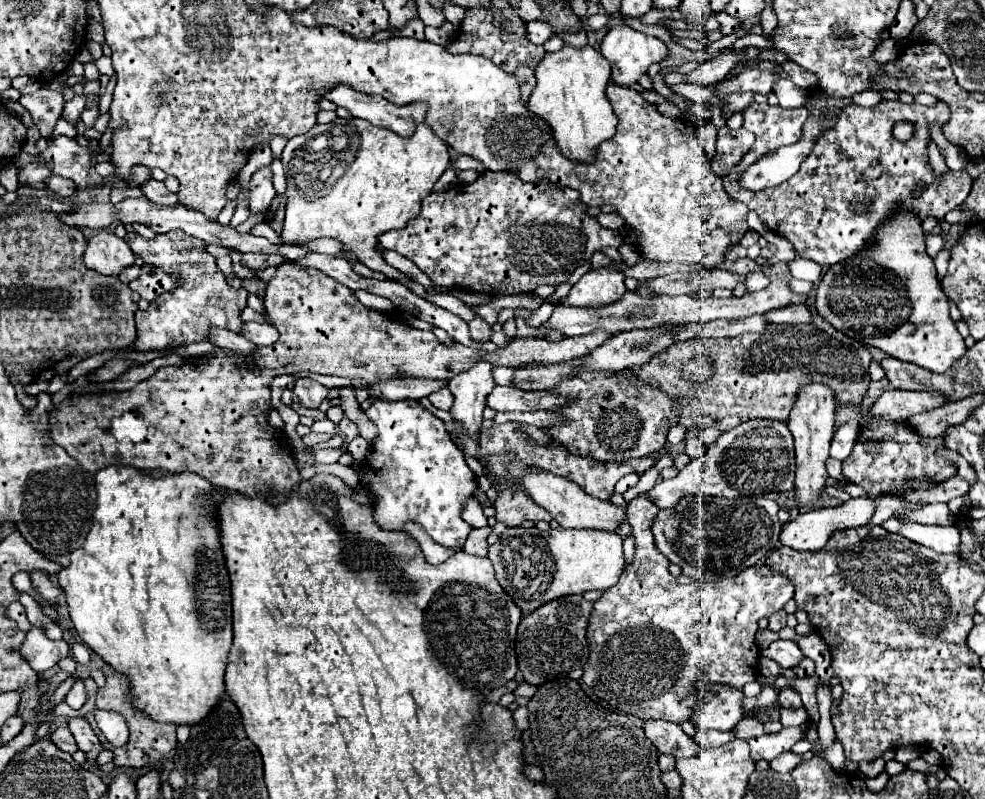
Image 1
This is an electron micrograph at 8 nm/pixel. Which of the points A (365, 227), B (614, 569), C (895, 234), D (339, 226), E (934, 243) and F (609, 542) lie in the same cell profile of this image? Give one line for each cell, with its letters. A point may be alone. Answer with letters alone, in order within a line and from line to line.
A D
B F
C
E

